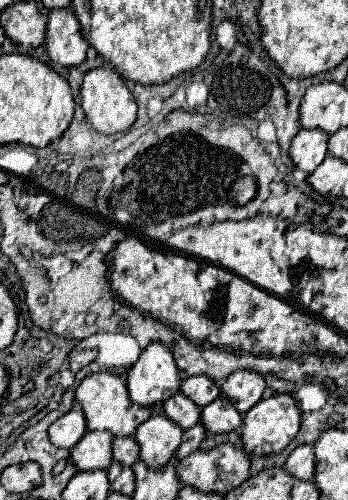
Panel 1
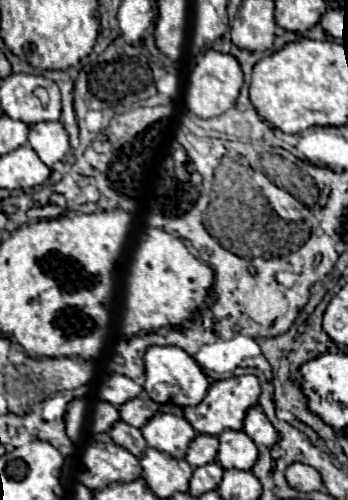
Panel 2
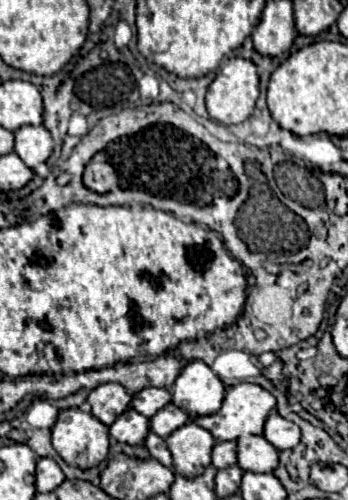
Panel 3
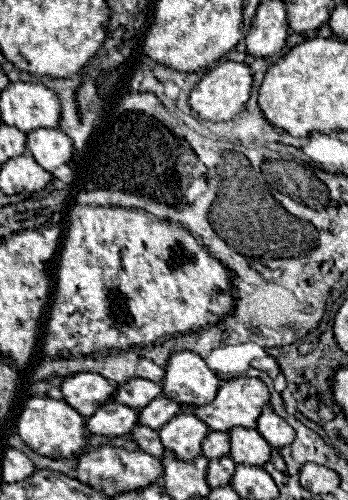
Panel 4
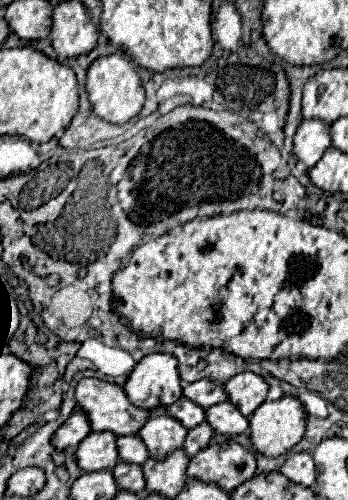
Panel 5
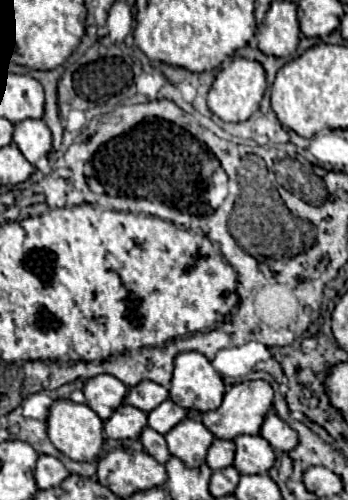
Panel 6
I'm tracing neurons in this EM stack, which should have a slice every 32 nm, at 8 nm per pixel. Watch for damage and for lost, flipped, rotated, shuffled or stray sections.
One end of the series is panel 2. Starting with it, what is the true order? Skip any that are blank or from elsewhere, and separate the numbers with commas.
2, 5, 6, 4, 1, 3

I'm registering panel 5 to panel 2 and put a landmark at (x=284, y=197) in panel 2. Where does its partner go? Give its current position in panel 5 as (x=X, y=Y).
(x=51, y=203)

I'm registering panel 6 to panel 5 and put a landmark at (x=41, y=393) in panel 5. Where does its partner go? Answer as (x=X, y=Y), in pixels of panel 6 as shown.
(x=306, y=394)

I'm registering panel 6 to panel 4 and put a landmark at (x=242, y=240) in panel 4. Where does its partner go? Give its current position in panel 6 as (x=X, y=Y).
(x=254, y=242)

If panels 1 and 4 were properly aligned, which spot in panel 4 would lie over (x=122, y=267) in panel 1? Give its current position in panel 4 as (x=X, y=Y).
(x=223, y=286)

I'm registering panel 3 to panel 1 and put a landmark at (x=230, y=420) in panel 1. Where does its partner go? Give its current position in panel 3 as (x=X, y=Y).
(x=119, y=430)

